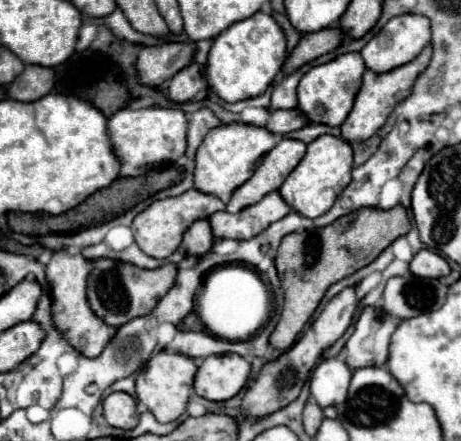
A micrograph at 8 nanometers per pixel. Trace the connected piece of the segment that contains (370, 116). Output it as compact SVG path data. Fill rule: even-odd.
M429 43L421 51L421 55L417 55L417 59L409 61L405 67L397 67L397 71L387 71L385 75L377 75L375 71L367 69L365 75L363 75L363 85L361 85L361 89L357 93L355 105L353 105L349 117L345 119L345 123L341 125L341 137L347 139L349 143L353 143L353 141L365 141L365 139L373 137L385 125L385 121L391 115L391 111L395 109L395 105L409 97L415 79L427 69L427 65L431 61L431 55L433 55L433 47Z

